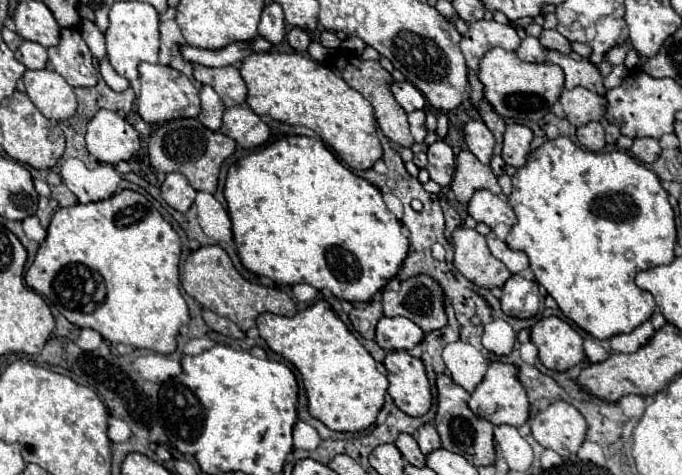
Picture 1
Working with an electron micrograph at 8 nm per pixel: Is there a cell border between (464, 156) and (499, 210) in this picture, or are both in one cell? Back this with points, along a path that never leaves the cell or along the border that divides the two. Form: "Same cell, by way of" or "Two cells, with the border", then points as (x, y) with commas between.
Two cells, with the border (467, 205), (471, 197), (481, 189), (488, 189), (495, 195), (503, 196)

